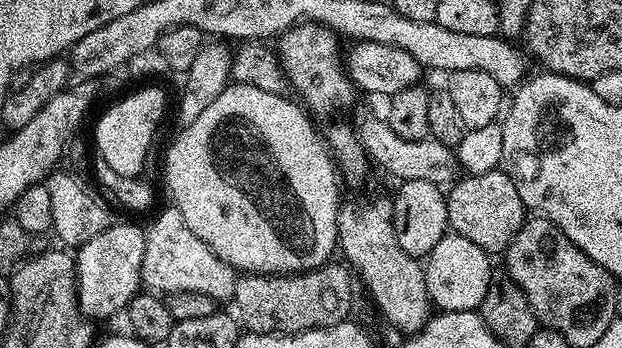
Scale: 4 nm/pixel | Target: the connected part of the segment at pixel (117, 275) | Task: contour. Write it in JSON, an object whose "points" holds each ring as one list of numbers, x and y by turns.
{"points":[[118,221,99,236,87,240,76,251,77,302,90,320,120,315,142,289,141,269,145,251,145,230,129,222]]}

